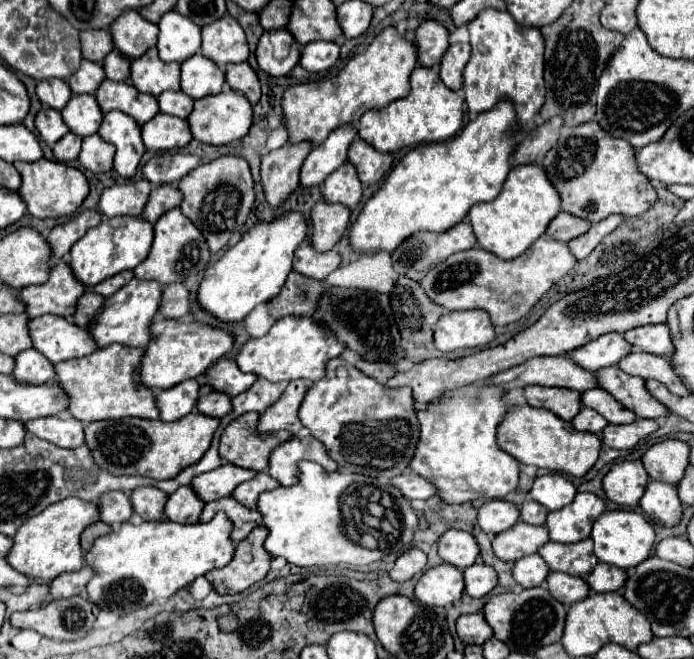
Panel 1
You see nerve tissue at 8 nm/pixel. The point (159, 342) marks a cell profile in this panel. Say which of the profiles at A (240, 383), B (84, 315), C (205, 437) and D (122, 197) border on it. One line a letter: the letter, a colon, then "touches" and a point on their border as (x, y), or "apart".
A: touches (213, 364)
B: apart
C: apart
D: apart

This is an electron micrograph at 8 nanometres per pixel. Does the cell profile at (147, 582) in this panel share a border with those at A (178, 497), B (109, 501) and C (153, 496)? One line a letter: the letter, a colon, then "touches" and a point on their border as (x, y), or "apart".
A: touches (181, 522)
B: touches (121, 523)
C: touches (152, 520)

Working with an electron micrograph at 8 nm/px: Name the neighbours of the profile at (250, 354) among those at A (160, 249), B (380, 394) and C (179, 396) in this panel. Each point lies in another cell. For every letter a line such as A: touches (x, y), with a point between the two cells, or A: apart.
A: apart
B: touches (325, 373)
C: apart

